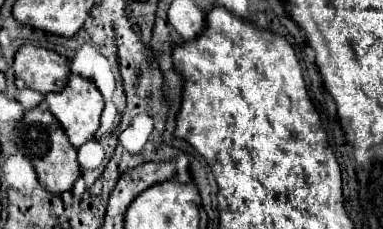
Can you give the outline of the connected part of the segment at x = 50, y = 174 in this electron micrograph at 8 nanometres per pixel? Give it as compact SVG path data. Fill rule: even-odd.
M40 105L24 111L24 117L18 121L18 127L16 127L16 147L22 155L30 159L38 175L38 181L48 191L60 195L72 189L74 181L80 175L78 161L76 161L76 149L70 145L70 141L66 141L64 129L58 125L56 117L52 117L50 111L44 111Z

